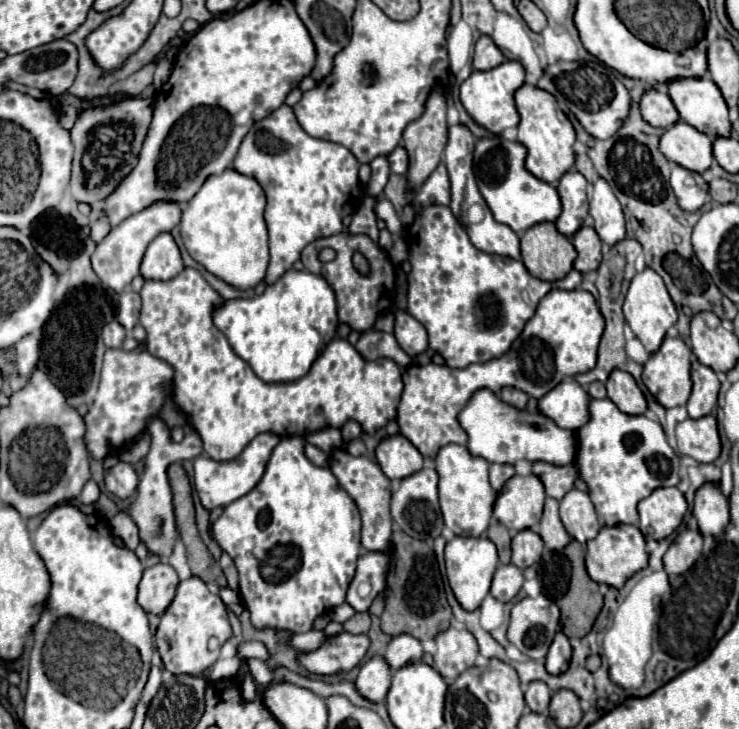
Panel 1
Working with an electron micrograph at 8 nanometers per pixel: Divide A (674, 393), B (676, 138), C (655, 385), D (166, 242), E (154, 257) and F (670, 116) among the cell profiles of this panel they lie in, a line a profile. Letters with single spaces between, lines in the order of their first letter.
A C
B
D E
F

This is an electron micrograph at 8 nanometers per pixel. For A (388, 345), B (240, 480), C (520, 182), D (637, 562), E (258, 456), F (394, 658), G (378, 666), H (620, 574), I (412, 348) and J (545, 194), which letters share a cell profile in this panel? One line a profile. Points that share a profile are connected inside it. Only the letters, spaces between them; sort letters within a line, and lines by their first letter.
A
B E
C J
D H
F
G
I

